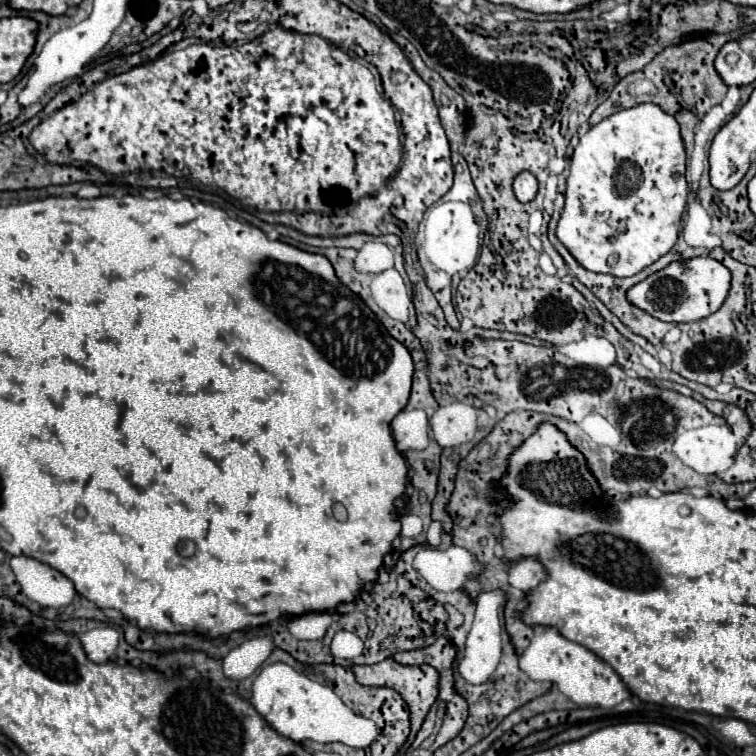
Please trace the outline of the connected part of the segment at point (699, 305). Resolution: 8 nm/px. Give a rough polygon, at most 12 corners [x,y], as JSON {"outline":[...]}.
{"outline":[[710,256],[672,262],[628,290],[664,322],[720,310],[730,270]]}

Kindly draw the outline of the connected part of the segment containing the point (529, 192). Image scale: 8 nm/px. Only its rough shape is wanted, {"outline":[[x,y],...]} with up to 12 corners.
{"outline":[[530,172],[514,178],[514,194],[520,202],[534,200],[538,180]]}

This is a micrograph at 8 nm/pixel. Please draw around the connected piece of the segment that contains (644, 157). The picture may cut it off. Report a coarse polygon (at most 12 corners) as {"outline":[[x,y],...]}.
{"outline":[[614,112],[574,148],[556,236],[634,276],[678,240],[674,116]]}

